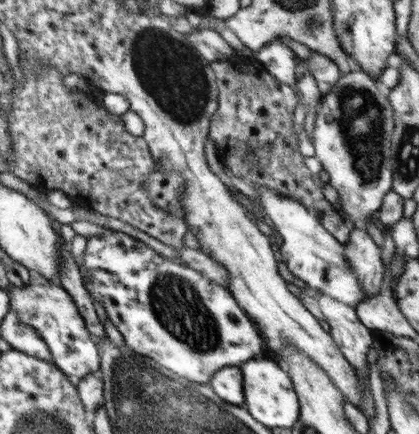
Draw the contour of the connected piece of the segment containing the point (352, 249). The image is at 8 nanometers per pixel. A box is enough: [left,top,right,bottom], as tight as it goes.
[344,227,385,297]

